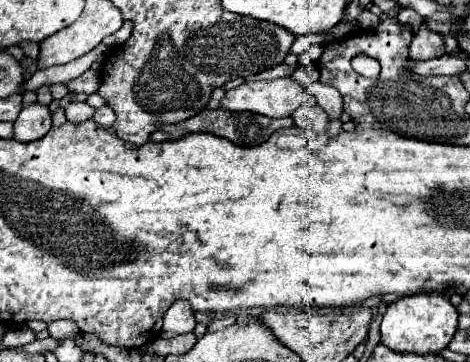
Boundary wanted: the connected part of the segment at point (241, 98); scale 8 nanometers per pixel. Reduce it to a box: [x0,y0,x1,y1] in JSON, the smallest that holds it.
[222,77,316,117]

